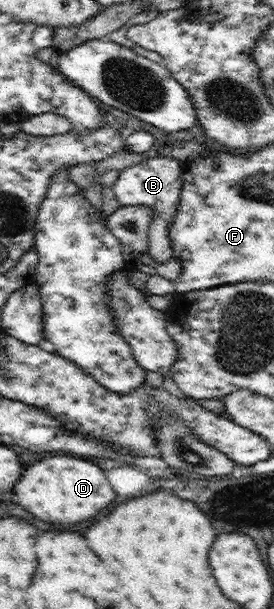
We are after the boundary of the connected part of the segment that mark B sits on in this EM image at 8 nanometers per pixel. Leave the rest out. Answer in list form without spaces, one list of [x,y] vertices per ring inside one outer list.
[[[169,154],[164,157],[144,159],[135,166],[120,171],[119,178],[111,186],[121,206],[142,205],[154,209],[154,220],[150,224],[149,253],[156,261],[164,262],[173,258],[173,250],[169,239],[169,225],[178,210],[182,190],[182,163]]]

